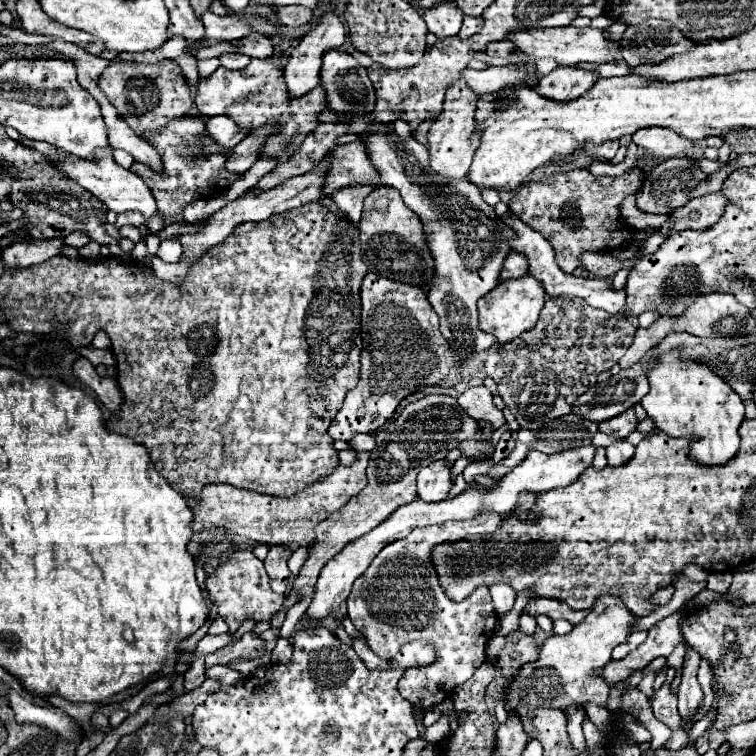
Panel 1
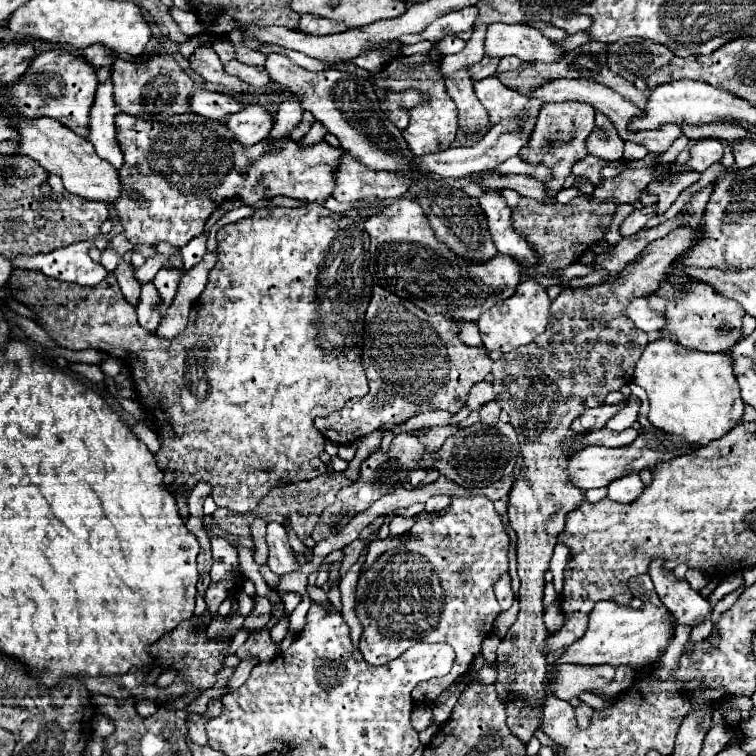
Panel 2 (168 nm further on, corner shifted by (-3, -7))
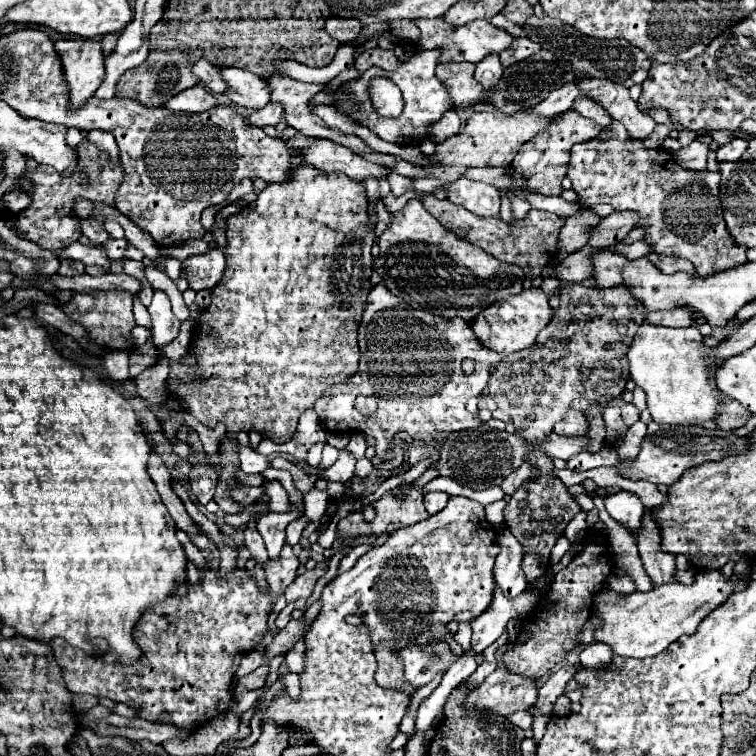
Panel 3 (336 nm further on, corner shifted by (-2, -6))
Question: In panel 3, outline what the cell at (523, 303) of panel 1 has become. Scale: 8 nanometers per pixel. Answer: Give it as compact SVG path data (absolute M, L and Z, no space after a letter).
M529 287L517 295L511 295L511 299L505 299L501 305L491 305L487 307L487 311L481 311L471 323L471 329L487 349L507 355L531 347L535 343L535 337L551 321L551 317L553 309L549 307L547 295L539 287Z

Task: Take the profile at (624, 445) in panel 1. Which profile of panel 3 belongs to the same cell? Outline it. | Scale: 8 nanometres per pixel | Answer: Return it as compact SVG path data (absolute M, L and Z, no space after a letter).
M623 489L611 493L605 497L605 509L615 521L619 521L629 531L637 531L641 527L641 517L645 513L645 507L637 493L623 491Z

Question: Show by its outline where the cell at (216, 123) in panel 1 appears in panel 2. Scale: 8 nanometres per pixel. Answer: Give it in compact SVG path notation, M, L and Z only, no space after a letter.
M252 104L242 108L242 112L236 112L230 116L228 130L236 136L238 142L242 142L244 146L250 146L268 138L268 132L272 130L274 120L276 116L270 108Z

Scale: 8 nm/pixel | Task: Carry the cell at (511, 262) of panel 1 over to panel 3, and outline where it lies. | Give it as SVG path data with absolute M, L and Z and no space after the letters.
M411 199L405 203L401 211L391 213L391 225L383 231L377 245L379 257L373 261L373 271L377 271L383 277L383 285L409 307L423 309L439 317L461 317L467 323L471 323L491 303L503 301L523 289L525 275L521 267L501 263L493 255L485 253L481 247L455 237L423 207L419 199Z

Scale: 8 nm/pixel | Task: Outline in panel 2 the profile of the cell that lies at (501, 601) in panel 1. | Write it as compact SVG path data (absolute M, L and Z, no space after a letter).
M510 574L500 576L500 580L494 584L494 592L496 592L496 598L498 598L502 610L508 610L514 602L514 592L510 588Z

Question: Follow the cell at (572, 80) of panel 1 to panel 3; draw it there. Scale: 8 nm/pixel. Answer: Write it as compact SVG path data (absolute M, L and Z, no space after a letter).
M569 109L565 113L551 117L547 129L539 131L529 143L525 143L523 149L519 149L517 157L513 159L513 163L511 163L513 187L543 193L543 195L561 195L561 191L563 191L561 181L567 175L571 147L577 143L595 139L599 133L601 133L601 127L595 121L579 115L575 109Z

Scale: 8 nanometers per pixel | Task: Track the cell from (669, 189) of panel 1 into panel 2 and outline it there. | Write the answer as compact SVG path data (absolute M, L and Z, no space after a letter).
M640 208L632 210L632 214L630 214L622 224L620 224L620 234L622 234L624 238L628 238L628 236L636 234L638 230L642 230L642 228L644 228L646 220L650 220L652 216L656 216L656 214L646 214L646 212L644 212L644 210L640 210Z

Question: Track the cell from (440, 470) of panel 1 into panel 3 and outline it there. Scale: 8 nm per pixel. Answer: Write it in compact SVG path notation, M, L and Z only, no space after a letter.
M431 491L431 493L427 493L425 495L425 509L427 509L427 513L429 515L439 513L447 505L447 499L449 499L449 495L443 493L443 491Z

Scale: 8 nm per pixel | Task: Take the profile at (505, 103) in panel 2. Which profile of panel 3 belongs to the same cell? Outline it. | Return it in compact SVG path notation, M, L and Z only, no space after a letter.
M489 55L487 59L479 61L477 63L477 71L475 71L475 79L483 85L485 91L491 91L499 79L501 79L501 63L499 63L499 57L497 55Z

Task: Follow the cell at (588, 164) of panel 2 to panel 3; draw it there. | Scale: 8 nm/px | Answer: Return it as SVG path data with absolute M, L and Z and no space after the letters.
M613 123L611 129L601 131L599 137L579 143L571 149L571 161L569 161L569 179L573 181L573 189L579 195L579 201L583 207L593 207L597 203L609 203L615 207L615 211L633 209L641 215L639 225L647 227L645 241L651 243L653 251L675 257L675 259L687 259L695 265L695 271L701 279L707 279L711 275L717 275L719 271L735 269L741 263L739 255L745 255L747 249L739 247L731 235L727 235L725 223L723 223L723 211L719 201L719 171L681 171L673 179L669 179L669 187L665 187L665 169L683 169L675 163L671 153L665 153L665 149L645 149L643 141L631 139L621 123Z

